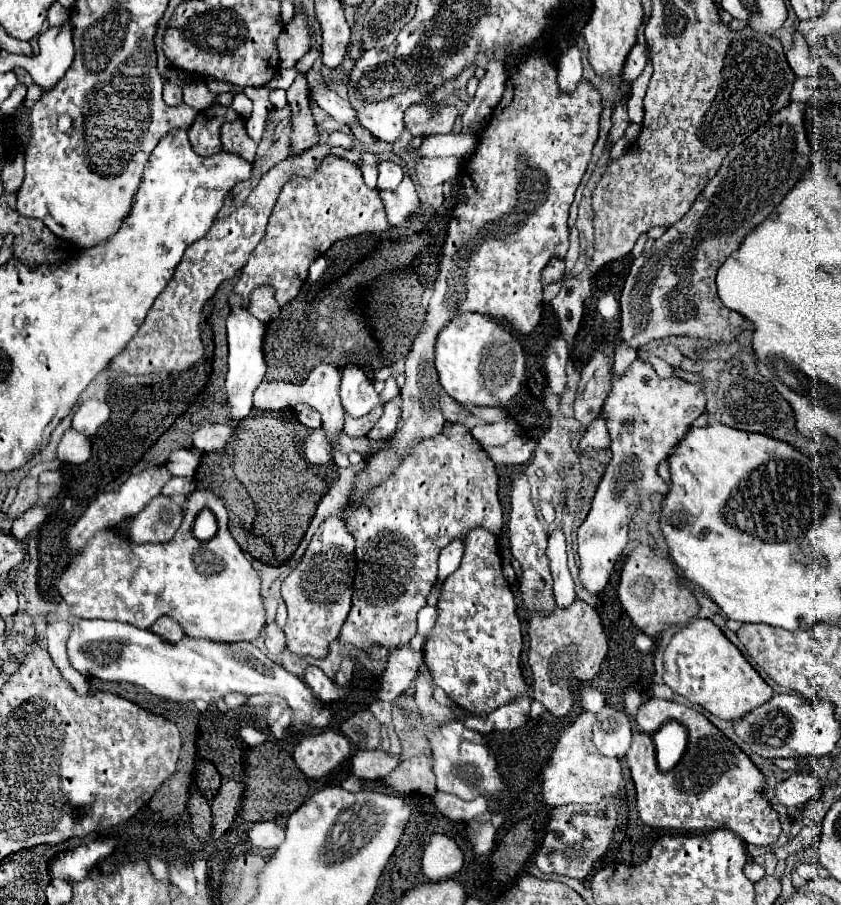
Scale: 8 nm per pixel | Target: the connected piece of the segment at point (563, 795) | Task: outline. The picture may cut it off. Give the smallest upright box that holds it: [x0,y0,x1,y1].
[543,712,623,806]

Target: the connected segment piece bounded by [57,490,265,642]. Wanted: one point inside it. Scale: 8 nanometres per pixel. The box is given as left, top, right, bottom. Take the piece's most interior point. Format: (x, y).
(211, 587)

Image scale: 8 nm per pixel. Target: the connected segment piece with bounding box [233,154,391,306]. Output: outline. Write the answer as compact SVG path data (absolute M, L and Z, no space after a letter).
M327 156L323 160L323 164L319 166L319 170L311 176L311 178L295 178L289 180L279 198L277 204L269 216L269 224L265 230L265 236L261 238L261 242L257 244L257 248L253 250L253 254L249 256L249 262L243 268L243 276L239 278L239 282L235 284L233 292L241 294L245 298L245 306L247 306L247 296L251 294L251 290L259 284L271 284L277 290L277 302L281 306L289 304L299 292L301 286L307 278L307 270L309 264L319 258L321 254L325 254L325 250L339 238L351 238L351 236L361 236L365 232L387 232L391 228L387 214L385 214L385 206L381 202L379 190L371 190L365 186L363 182L363 174L359 170L359 166L355 162L349 162L347 158L339 158L339 156Z

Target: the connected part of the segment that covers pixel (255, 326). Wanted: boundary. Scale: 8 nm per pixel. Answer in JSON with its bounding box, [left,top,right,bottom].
[225,306,267,422]

